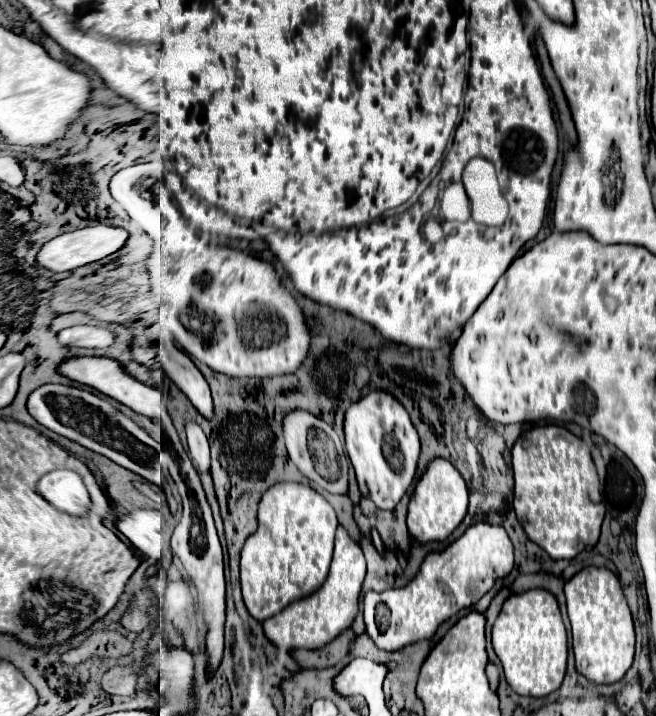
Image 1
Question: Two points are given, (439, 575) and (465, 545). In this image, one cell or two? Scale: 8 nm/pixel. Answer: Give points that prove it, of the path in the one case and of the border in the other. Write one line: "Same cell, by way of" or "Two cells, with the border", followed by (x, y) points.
Same cell, by way of (454, 561)

